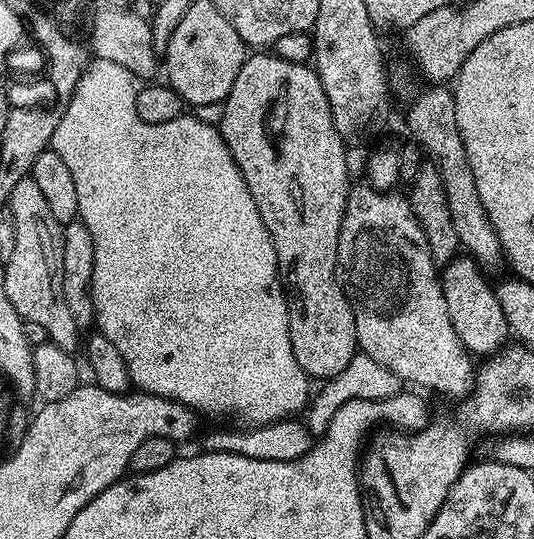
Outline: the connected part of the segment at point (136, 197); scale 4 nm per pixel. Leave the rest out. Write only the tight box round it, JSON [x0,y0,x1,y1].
[50,57,314,461]

